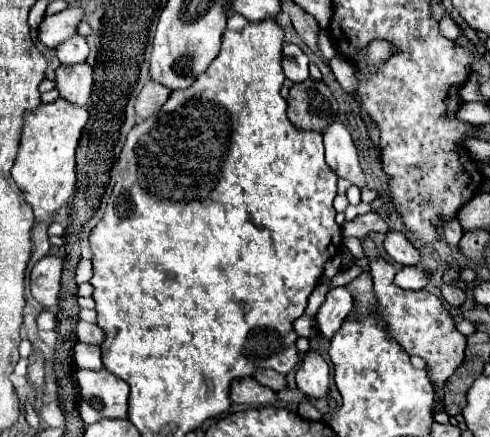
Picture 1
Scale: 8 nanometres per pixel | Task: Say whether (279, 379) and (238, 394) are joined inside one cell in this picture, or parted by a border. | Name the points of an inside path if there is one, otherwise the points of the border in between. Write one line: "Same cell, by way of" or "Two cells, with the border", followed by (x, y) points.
Two cells, with the border (253, 377), (256, 380), (258, 380), (260, 384), (268, 386), (268, 388), (273, 388), (277, 393)

